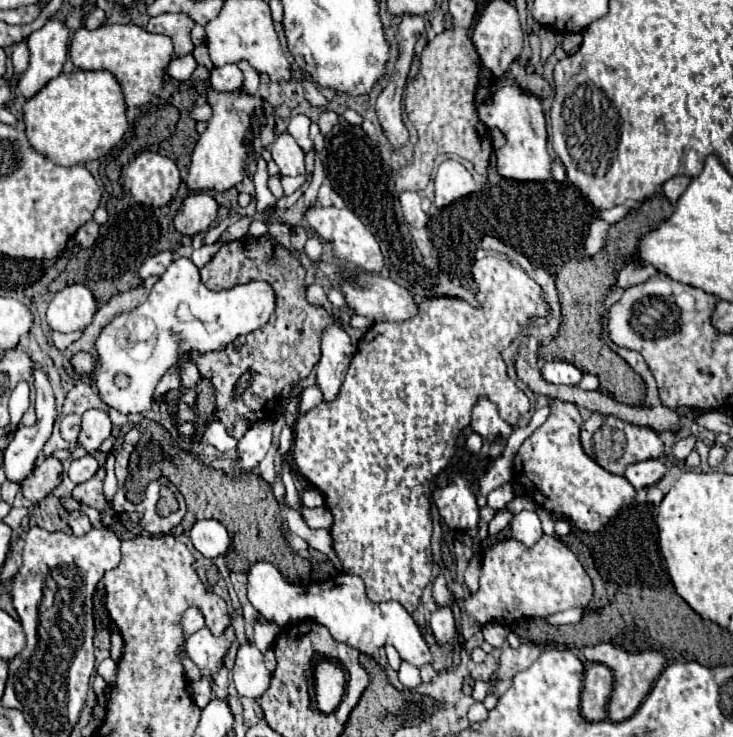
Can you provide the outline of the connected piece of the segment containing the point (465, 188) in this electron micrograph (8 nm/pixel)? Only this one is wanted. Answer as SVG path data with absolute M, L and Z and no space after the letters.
M446 159L438 167L434 185L436 185L436 199L434 199L436 207L446 207L452 201L466 197L478 189L470 171L462 167L462 163L456 159Z

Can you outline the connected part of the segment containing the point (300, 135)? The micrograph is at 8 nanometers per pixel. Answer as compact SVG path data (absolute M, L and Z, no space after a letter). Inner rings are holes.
M294 115L294 117L290 119L290 125L288 125L288 133L296 137L296 141L300 143L300 147L304 147L306 153L314 147L314 143L310 141L308 135L310 125L312 125L312 121L310 121L308 115Z

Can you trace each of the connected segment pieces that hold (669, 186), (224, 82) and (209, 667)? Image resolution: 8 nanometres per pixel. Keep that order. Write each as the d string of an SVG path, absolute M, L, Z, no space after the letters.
M678 175L678 177L668 179L668 181L664 183L662 191L664 191L664 195L670 199L670 203L676 205L676 201L680 199L680 195L686 191L688 185L690 185L690 177L682 177L682 175Z
M224 65L224 67L216 67L210 73L210 85L214 91L218 93L230 93L230 91L238 91L242 87L242 71L238 69L238 65Z
M202 627L188 637L186 653L200 667L202 677L214 681L214 675L222 665L222 657L228 653L232 641L234 641L232 627L228 627L222 637L214 637L206 627Z

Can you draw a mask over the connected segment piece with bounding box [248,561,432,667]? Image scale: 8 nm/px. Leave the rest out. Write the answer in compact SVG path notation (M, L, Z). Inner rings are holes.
M260 561L248 573L248 599L268 621L278 623L280 627L288 625L288 621L302 621L302 619L316 621L318 611L320 615L324 615L322 625L330 629L330 635L336 641L356 647L366 655L374 655L384 645L394 645L400 657L410 665L420 667L432 661L430 649L422 639L422 633L412 615L398 601L384 601L384 603L370 601L366 597L364 581L356 575L342 573L326 583L310 583L302 587L298 593L298 585L288 583L272 563Z

